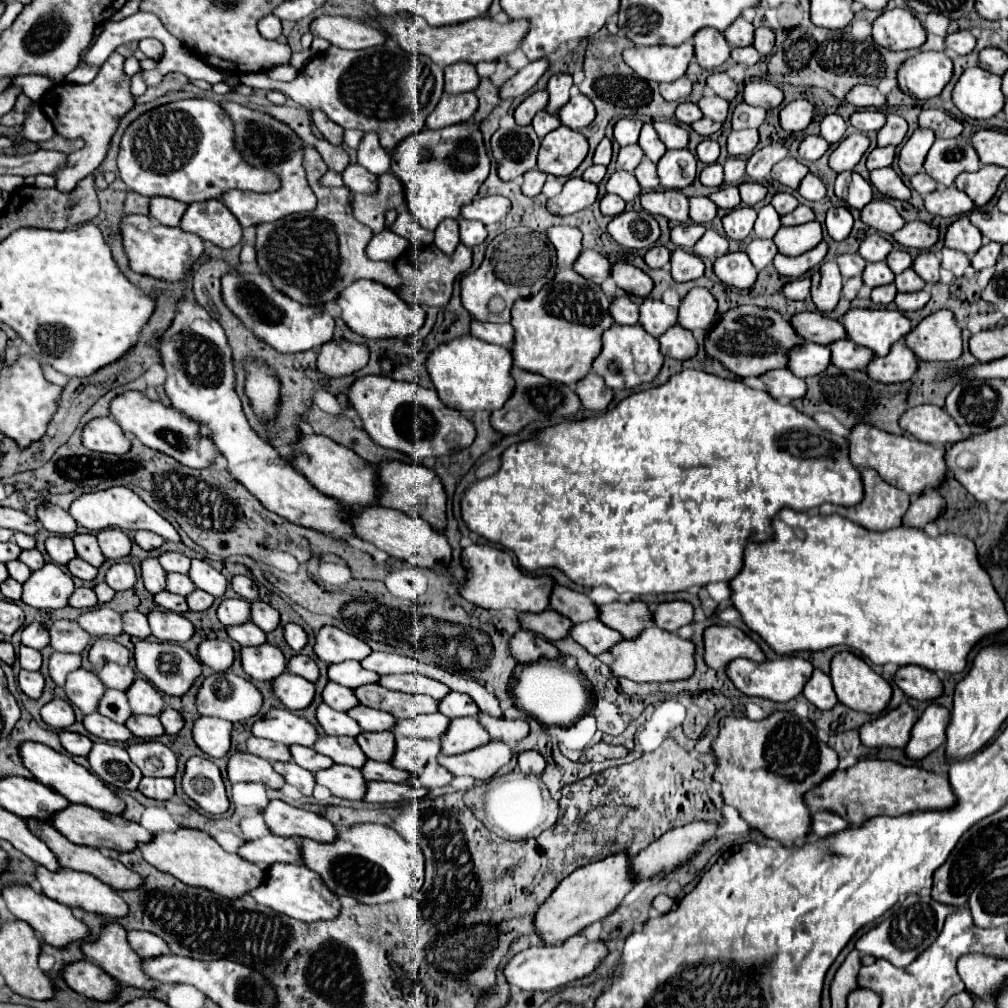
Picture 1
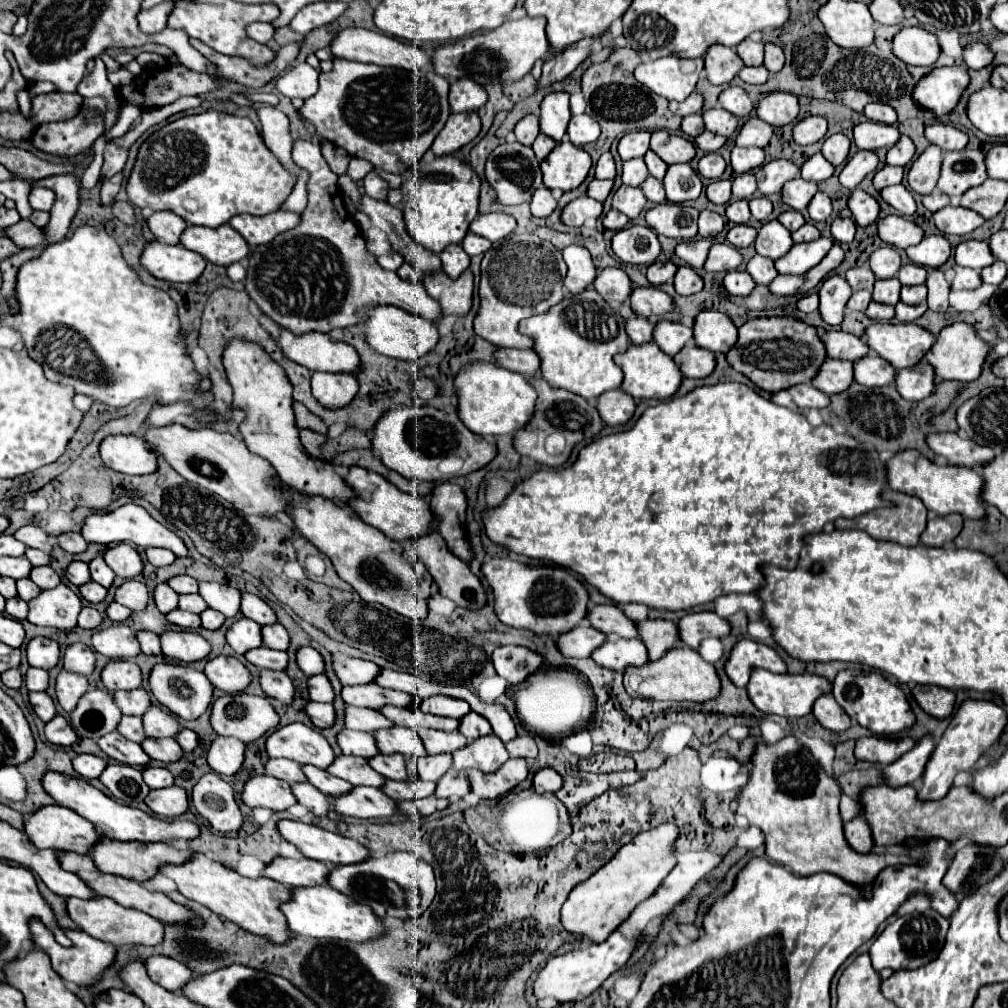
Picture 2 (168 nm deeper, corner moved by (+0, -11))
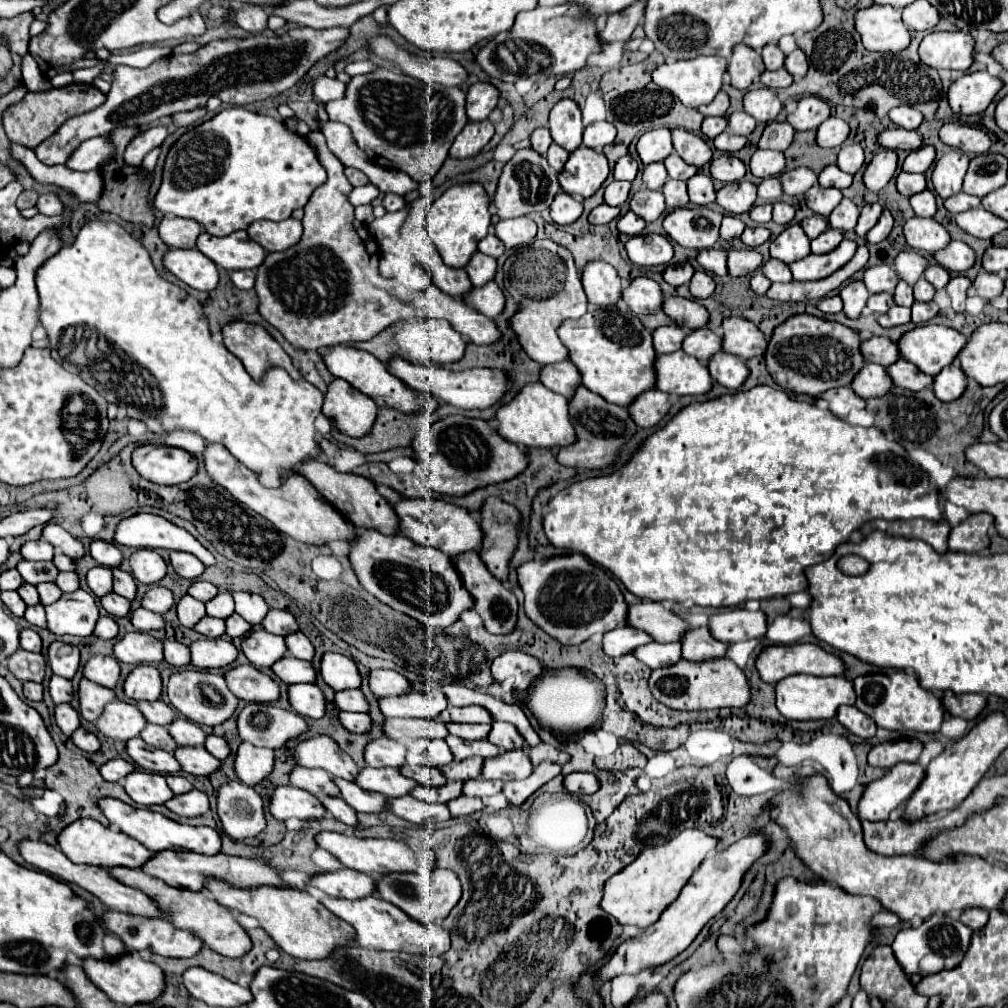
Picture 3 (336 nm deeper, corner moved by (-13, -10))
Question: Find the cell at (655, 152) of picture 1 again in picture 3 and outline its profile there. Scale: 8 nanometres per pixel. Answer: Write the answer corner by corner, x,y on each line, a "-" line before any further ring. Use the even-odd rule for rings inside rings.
675,152
669,158
665,158
663,164
665,164
667,172
669,172
669,178
677,178
677,180
689,180
697,172
695,166
683,162

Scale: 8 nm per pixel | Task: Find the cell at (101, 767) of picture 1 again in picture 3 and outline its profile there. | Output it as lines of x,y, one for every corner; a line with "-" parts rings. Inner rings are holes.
139,768
133,770
133,774
125,776
123,788
141,806
165,804
169,798
173,798
173,792
167,786
163,774
145,772
145,770
139,770

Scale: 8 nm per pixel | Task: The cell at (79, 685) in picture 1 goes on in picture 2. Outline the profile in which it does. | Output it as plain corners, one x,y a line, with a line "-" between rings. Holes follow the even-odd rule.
90,689
84,699
80,699
76,711
70,713
70,723
76,733
94,741
116,731
120,719
122,713
114,703
112,693
100,689

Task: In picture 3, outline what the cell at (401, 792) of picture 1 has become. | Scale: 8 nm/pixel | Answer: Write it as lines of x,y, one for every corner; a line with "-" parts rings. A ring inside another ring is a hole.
461,796
461,798
455,798
453,802
447,802
449,806
449,812
451,816
467,816
471,812
477,812
483,808
483,802
479,798
467,798
467,796

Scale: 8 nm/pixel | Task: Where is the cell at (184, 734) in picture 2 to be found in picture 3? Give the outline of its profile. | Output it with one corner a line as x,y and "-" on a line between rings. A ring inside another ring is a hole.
209,734
209,736
207,736
207,740
205,740
205,748
207,748
209,754
213,754
213,756
219,758
219,760
223,760
223,758
229,754
229,746
227,746
227,742
225,742
223,738
215,736
215,734

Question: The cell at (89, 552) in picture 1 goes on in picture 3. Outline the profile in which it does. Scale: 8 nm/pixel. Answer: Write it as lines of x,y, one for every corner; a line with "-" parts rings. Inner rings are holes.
113,568
113,592
121,594
127,600
133,600
135,592
137,592
133,576
121,568

